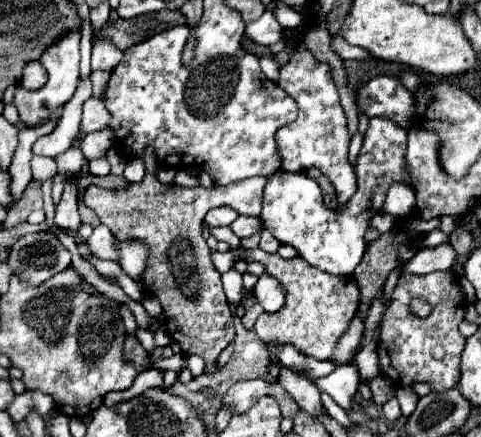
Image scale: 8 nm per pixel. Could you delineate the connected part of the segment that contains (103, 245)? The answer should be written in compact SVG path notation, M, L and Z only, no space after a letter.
M106 225L94 227L94 231L92 231L90 239L88 239L88 245L90 245L90 249L92 249L92 253L96 257L116 261L116 251L114 251L112 243L114 243L114 235Z

